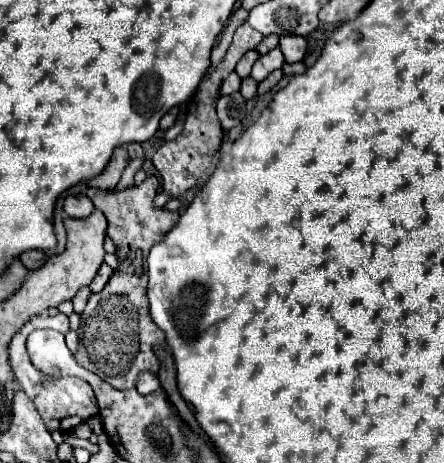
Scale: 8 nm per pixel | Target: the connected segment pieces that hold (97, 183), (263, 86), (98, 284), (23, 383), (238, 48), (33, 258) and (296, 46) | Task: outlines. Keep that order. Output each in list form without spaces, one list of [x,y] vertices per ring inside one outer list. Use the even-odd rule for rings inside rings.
[[[120,146],[120,148],[114,150],[114,154],[112,154],[108,166],[104,168],[104,172],[100,176],[96,176],[94,180],[90,180],[88,184],[94,186],[94,188],[100,188],[100,190],[112,190],[118,184],[126,164],[128,164],[128,152],[126,152],[124,146]]]
[[[276,70],[276,72],[272,72],[266,80],[262,80],[260,82],[260,86],[258,86],[258,90],[260,90],[260,94],[266,94],[268,90],[272,90],[278,82],[280,82],[280,78],[282,78],[284,74],[282,74],[282,70]]]
[[[102,264],[100,270],[98,270],[98,274],[94,276],[94,280],[92,280],[92,284],[90,284],[90,290],[92,290],[92,292],[100,292],[100,290],[106,286],[106,282],[110,280],[112,272],[114,272],[114,270],[112,270],[108,264]]]
[[[58,314],[58,316],[34,316],[30,322],[24,324],[24,328],[12,338],[10,342],[10,366],[14,370],[14,376],[18,380],[18,386],[20,390],[24,390],[28,394],[28,398],[36,404],[38,408],[38,414],[40,418],[44,420],[46,428],[48,430],[74,430],[78,424],[86,422],[90,416],[99,414],[99,406],[96,396],[92,392],[92,386],[86,382],[86,380],[80,380],[80,378],[60,378],[60,380],[48,380],[46,376],[42,376],[30,362],[28,358],[28,352],[26,352],[26,338],[32,330],[38,328],[52,328],[55,330],[61,330],[61,333],[66,334],[70,330],[69,318],[66,314]],[[72,416],[78,416],[76,424],[70,424],[68,420]]]
[[[244,22],[242,26],[238,26],[238,30],[234,32],[234,40],[224,56],[224,60],[218,64],[218,68],[200,84],[200,90],[194,94],[194,102],[186,114],[186,124],[184,124],[184,130],[182,134],[176,138],[176,140],[170,140],[170,142],[164,142],[152,156],[152,164],[158,172],[158,178],[162,182],[162,192],[166,192],[170,198],[178,198],[180,194],[188,192],[190,188],[194,188],[198,184],[198,178],[200,174],[204,174],[204,170],[208,170],[210,162],[212,162],[212,156],[218,152],[220,144],[222,144],[222,138],[224,138],[224,130],[218,122],[218,116],[216,116],[216,100],[220,98],[220,84],[222,80],[234,72],[234,66],[236,62],[252,48],[256,48],[260,42],[262,42],[262,34],[256,32],[248,22]]]
[[[30,250],[30,252],[24,252],[24,254],[20,256],[20,260],[22,260],[22,264],[24,264],[28,270],[36,270],[36,268],[40,268],[40,266],[46,262],[46,254],[40,252],[40,250]]]
[[[284,36],[280,38],[280,50],[286,58],[286,62],[300,62],[306,52],[306,38],[302,36]]]

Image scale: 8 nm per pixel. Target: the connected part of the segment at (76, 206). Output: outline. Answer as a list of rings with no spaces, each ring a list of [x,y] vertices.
[[[78,194],[78,196],[66,196],[64,198],[64,210],[68,212],[68,216],[72,218],[86,218],[92,214],[94,204],[90,202],[88,196]]]

